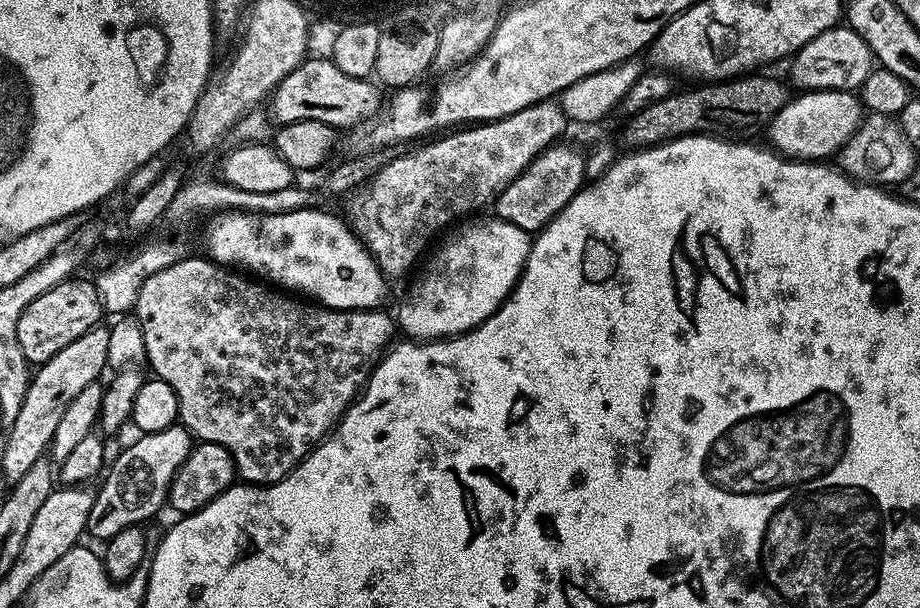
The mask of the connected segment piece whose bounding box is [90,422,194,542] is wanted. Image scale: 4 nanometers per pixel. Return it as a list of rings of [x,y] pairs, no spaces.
[[[171,424],[166,430],[146,432],[135,437],[129,448],[124,448],[112,464],[112,473],[103,477],[104,485],[98,488],[98,507],[90,524],[90,532],[107,542],[123,528],[143,525],[152,515],[165,507],[168,493],[172,491],[172,480],[194,447],[193,433],[183,424]]]

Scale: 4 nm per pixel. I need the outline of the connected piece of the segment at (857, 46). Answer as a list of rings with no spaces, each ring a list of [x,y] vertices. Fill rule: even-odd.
[[[846,24],[836,25],[812,39],[797,51],[790,59],[790,74],[796,78],[799,91],[857,91],[874,69],[874,57],[865,40]]]

